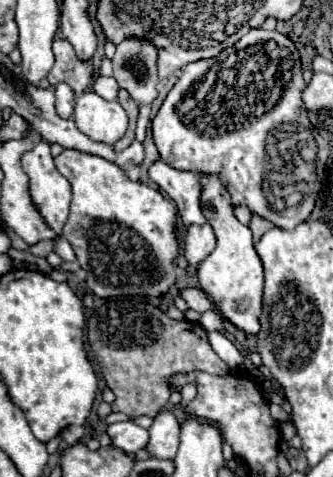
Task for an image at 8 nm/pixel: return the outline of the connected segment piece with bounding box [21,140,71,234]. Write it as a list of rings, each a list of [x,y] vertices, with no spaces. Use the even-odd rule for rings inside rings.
[[[41,140],[39,144],[35,144],[35,148],[27,150],[23,156],[21,156],[21,164],[23,164],[23,170],[27,172],[29,176],[29,190],[31,190],[31,198],[33,202],[41,208],[41,214],[45,218],[45,222],[57,232],[61,234],[61,228],[67,220],[67,214],[69,214],[69,204],[71,204],[71,184],[67,182],[67,178],[55,168],[55,162],[53,162],[53,156],[51,156],[51,146]]]

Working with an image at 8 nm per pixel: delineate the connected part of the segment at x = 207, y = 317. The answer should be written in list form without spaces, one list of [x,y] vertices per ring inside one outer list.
[[[215,310],[205,312],[205,314],[201,316],[199,324],[201,324],[207,332],[213,332],[213,330],[217,330],[217,332],[219,332],[219,330],[225,330],[225,320],[223,320],[221,314],[215,312]]]

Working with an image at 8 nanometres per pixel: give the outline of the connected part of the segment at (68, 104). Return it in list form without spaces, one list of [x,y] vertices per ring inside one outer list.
[[[57,84],[55,86],[55,108],[57,108],[57,114],[61,118],[71,118],[73,116],[73,110],[75,110],[75,94],[71,92],[71,86],[69,84]]]

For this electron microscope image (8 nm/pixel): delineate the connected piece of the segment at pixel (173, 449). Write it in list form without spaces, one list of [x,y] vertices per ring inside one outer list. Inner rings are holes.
[[[161,410],[149,428],[151,440],[147,450],[153,458],[173,460],[179,448],[179,420],[171,410]]]

